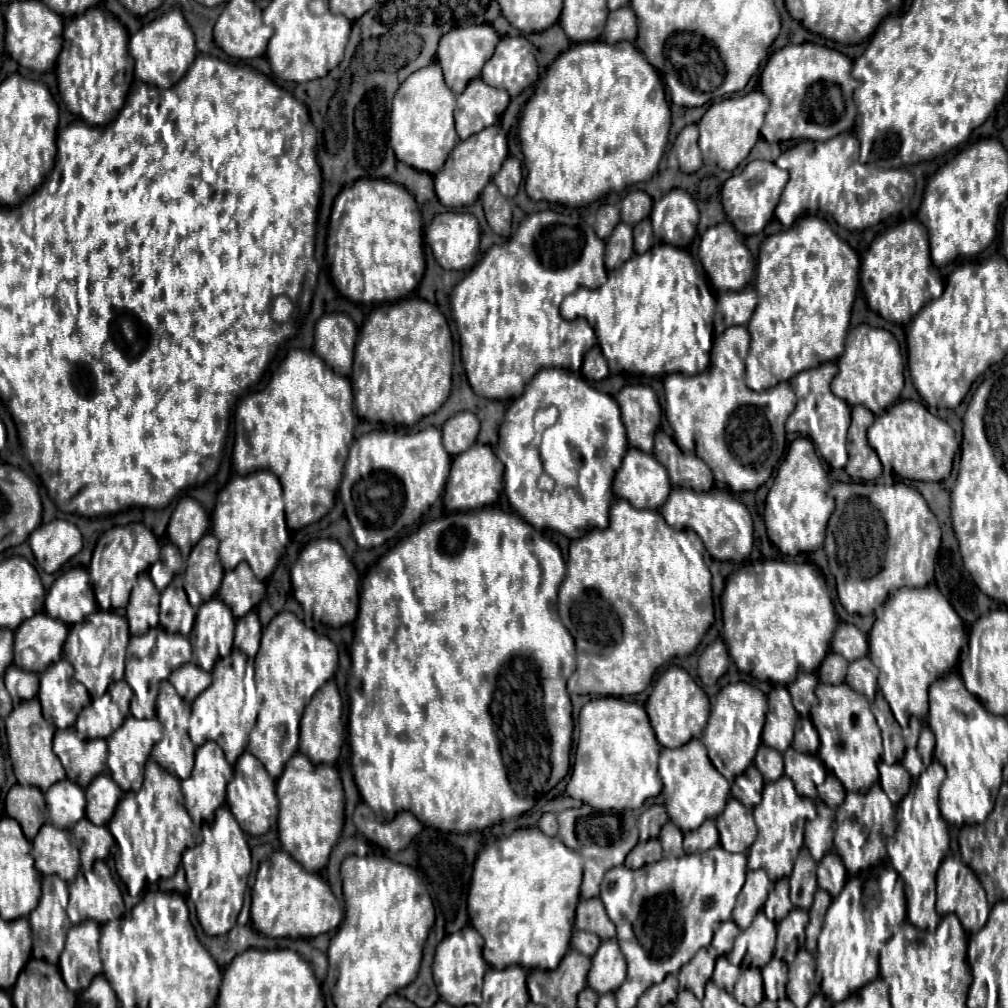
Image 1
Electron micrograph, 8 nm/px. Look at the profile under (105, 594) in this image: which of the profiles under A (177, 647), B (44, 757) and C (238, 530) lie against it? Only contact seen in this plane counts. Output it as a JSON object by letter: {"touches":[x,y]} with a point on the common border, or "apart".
{"A":"apart","B":"apart","C":"apart"}

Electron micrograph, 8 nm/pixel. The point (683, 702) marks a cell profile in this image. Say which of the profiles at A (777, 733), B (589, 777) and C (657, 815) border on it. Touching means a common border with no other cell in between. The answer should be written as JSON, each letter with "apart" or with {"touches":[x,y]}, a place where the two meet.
{"A":"apart","B":{"touches":[651,726]},"C":"apart"}

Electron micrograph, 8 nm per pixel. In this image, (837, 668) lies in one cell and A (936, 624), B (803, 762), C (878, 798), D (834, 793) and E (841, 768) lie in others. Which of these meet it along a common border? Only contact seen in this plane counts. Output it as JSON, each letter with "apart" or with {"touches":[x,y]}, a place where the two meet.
{"A":"apart","B":"apart","C":"apart","D":"apart","E":{"touches":[831,683]}}

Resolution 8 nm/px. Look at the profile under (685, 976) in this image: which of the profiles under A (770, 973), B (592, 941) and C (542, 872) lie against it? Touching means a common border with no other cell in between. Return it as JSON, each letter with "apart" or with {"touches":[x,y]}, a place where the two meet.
{"A":"apart","B":"apart","C":"apart"}

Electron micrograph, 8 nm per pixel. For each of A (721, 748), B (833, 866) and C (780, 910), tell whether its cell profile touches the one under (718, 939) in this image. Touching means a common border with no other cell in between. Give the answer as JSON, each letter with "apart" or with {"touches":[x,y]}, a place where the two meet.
{"A":"apart","B":"apart","C":"apart"}

